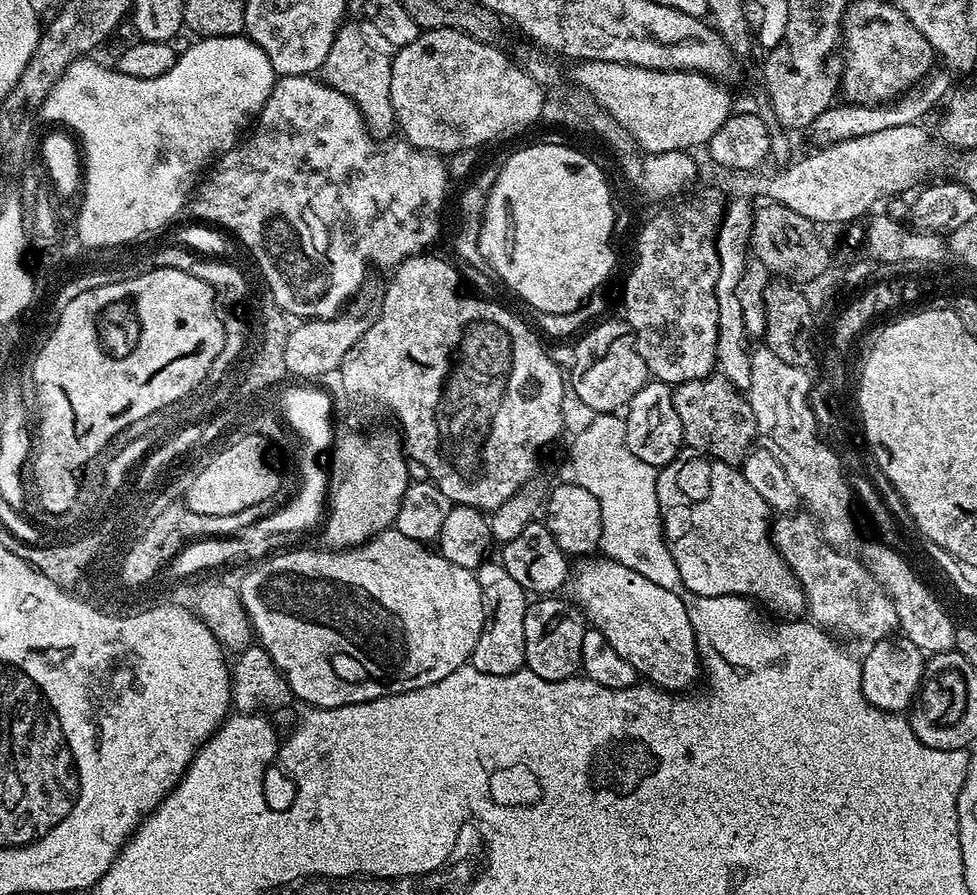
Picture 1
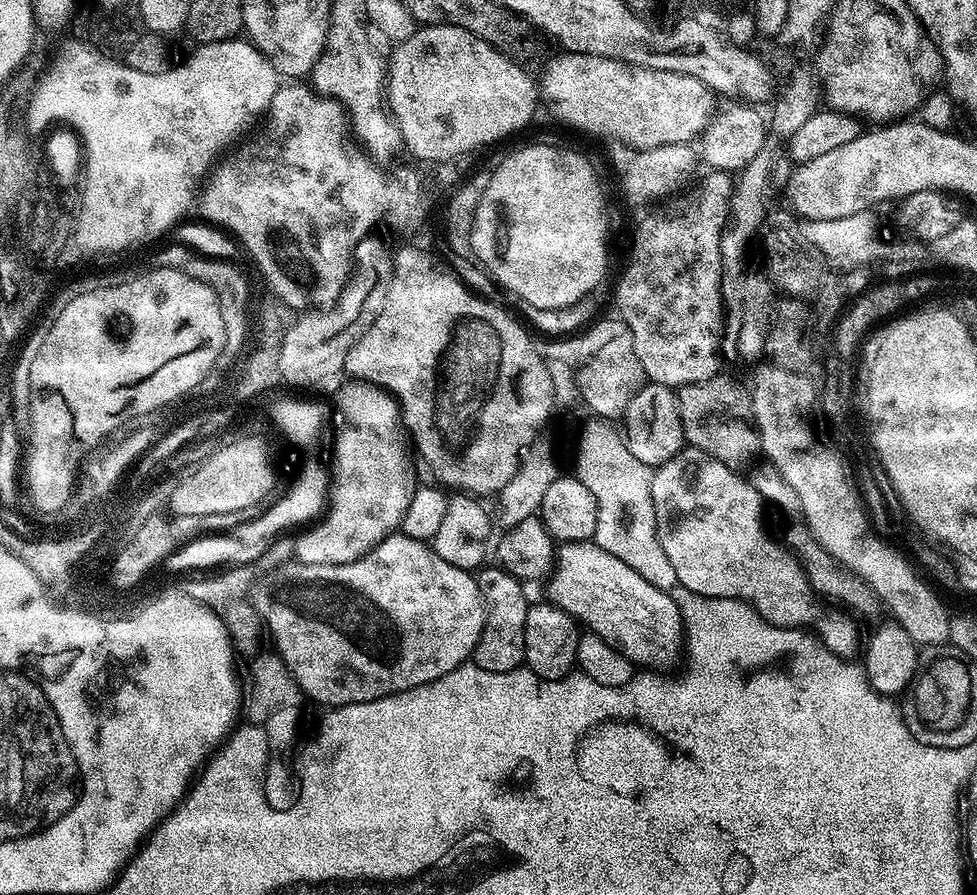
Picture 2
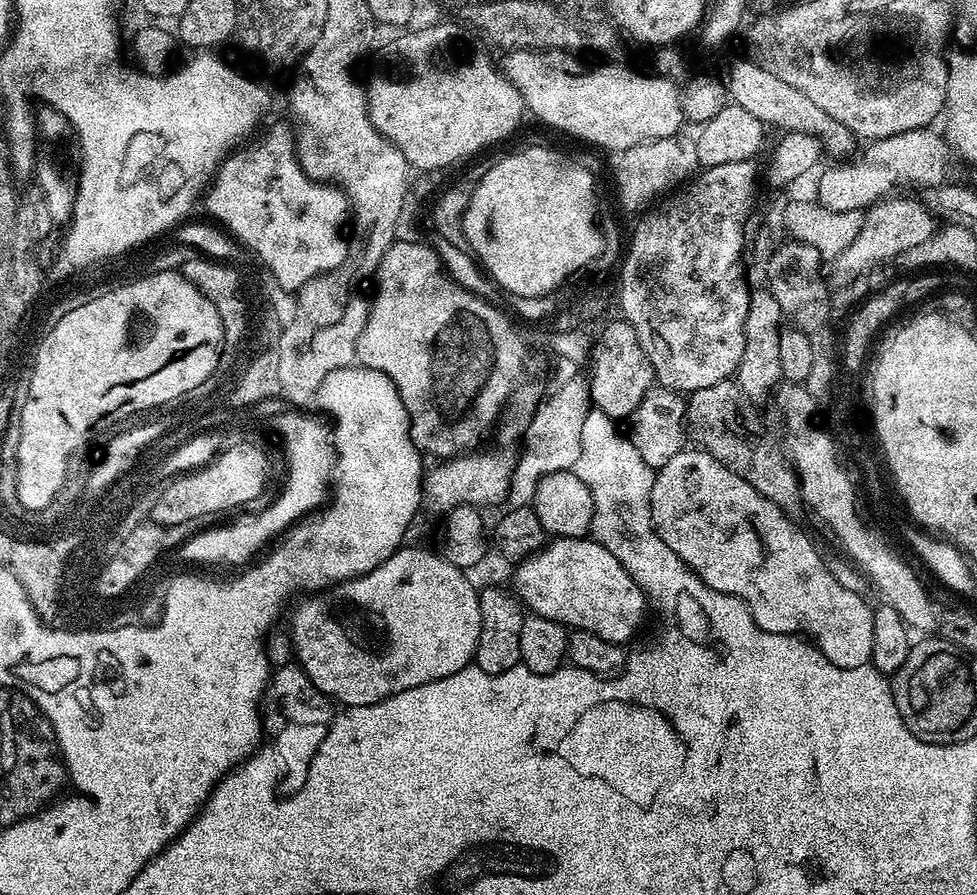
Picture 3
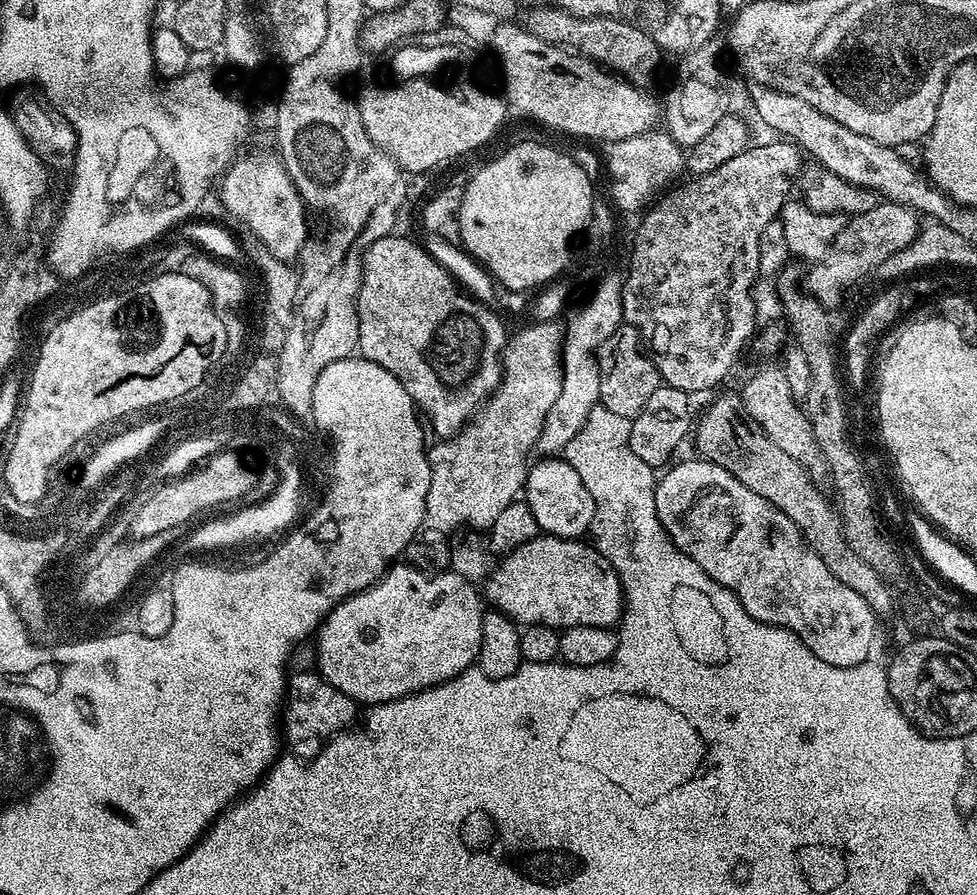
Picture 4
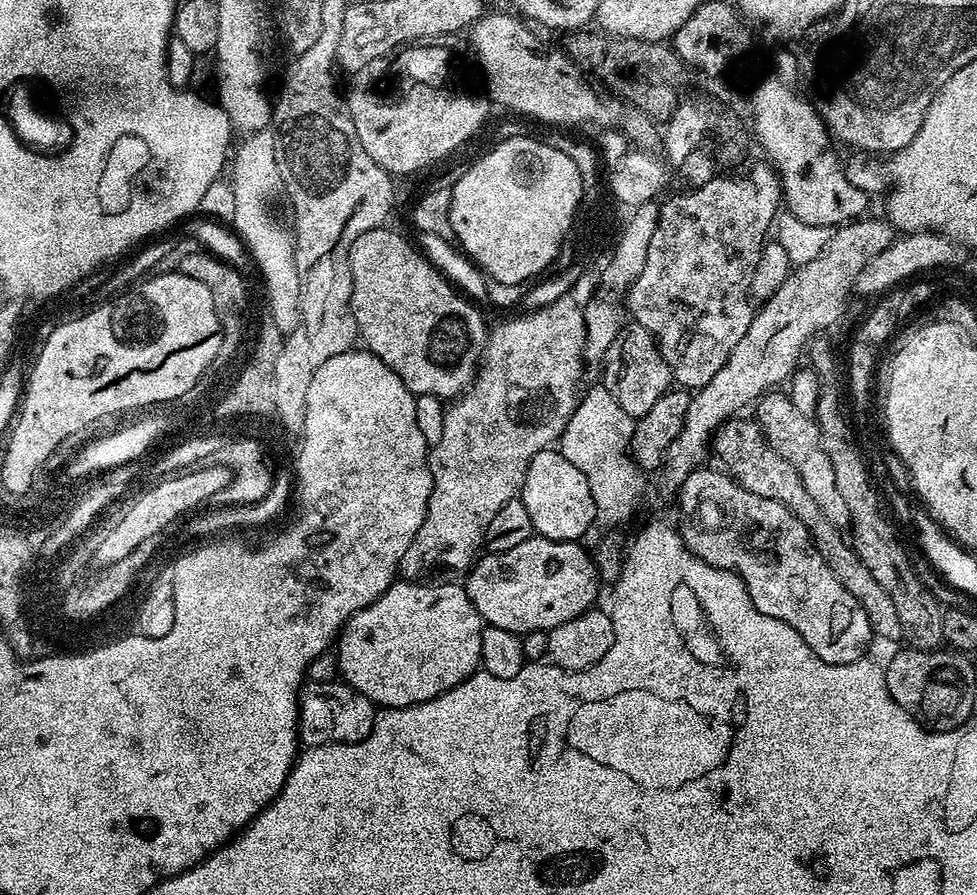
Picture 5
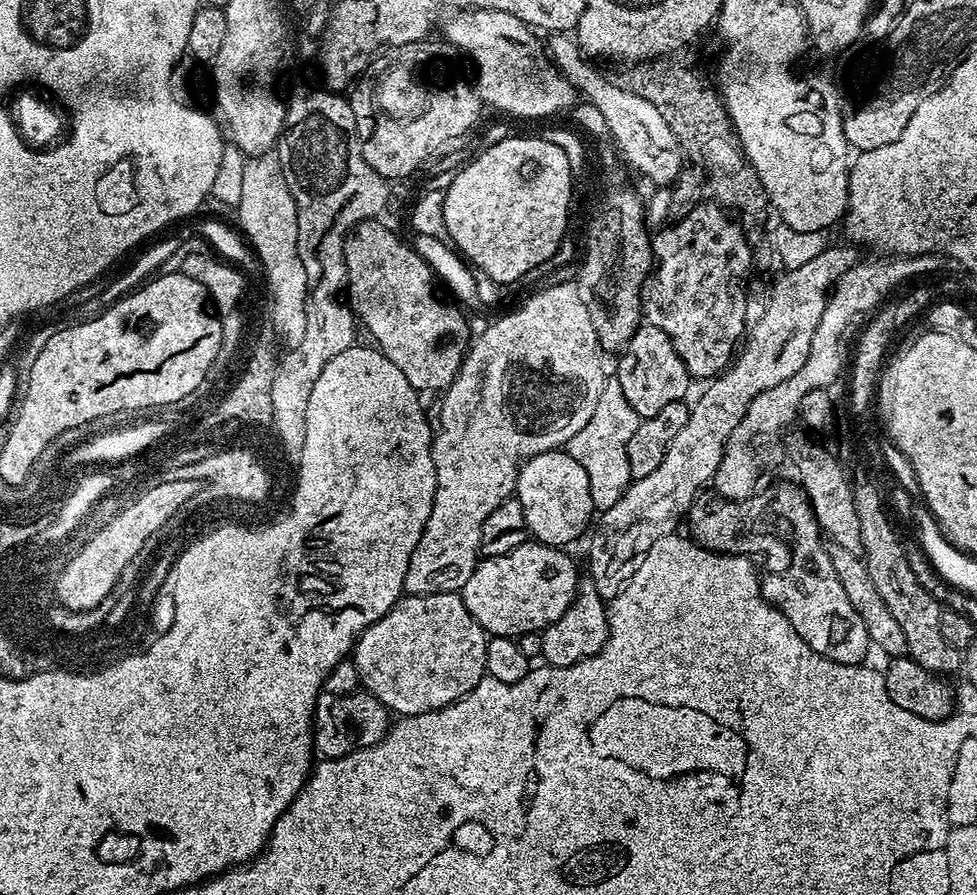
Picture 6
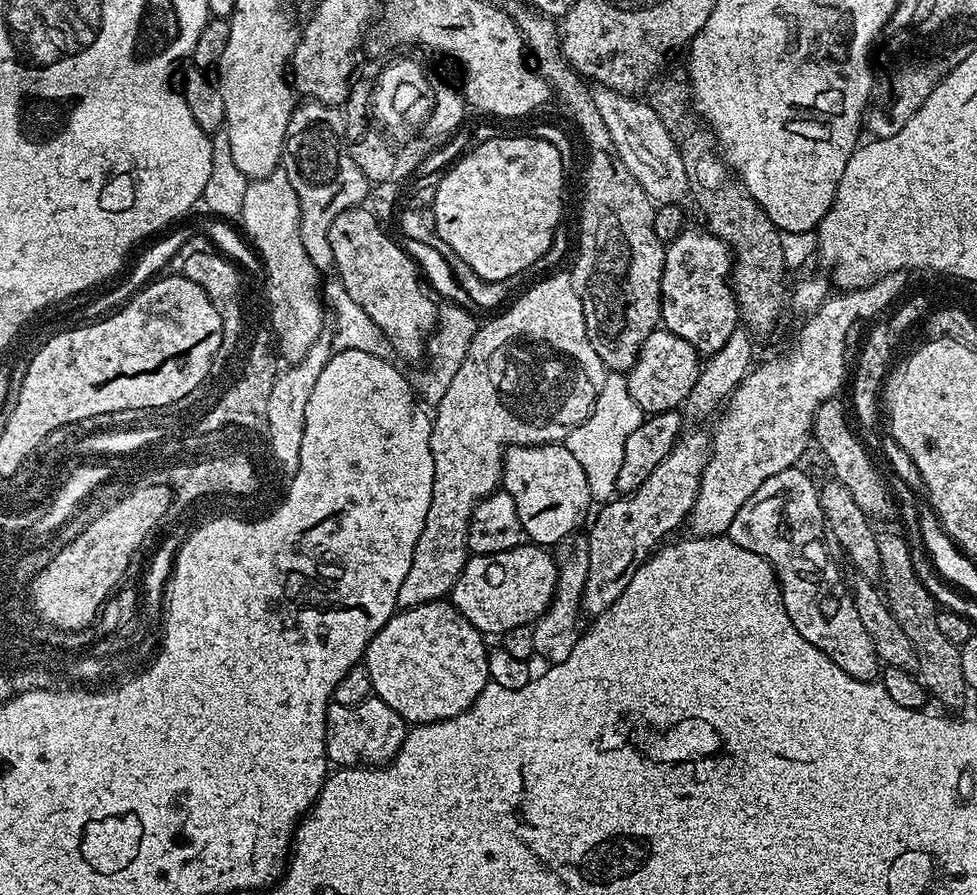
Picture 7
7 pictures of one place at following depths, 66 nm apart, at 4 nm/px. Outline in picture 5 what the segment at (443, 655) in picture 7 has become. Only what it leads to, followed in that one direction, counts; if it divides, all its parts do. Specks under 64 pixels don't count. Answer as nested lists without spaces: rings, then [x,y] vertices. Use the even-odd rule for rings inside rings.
[[[403,578],[397,579],[386,589],[383,594],[370,606],[366,606],[361,612],[355,612],[348,621],[345,622],[343,628],[338,633],[338,643],[335,645],[336,660],[340,663],[340,672],[343,683],[349,684],[354,690],[358,690],[373,704],[381,709],[389,708],[405,708],[411,704],[421,704],[427,700],[438,698],[444,692],[450,691],[454,686],[458,686],[463,680],[472,675],[481,667],[480,651],[482,650],[482,634],[485,630],[485,623],[480,619],[478,610],[474,606],[474,602],[470,602],[467,587],[460,582],[452,582],[456,584],[424,584],[425,582],[413,582]]]

